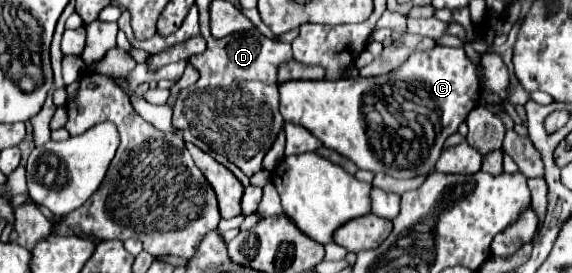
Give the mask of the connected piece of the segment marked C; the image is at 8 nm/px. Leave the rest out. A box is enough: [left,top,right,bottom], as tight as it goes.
[279,47,479,179]

